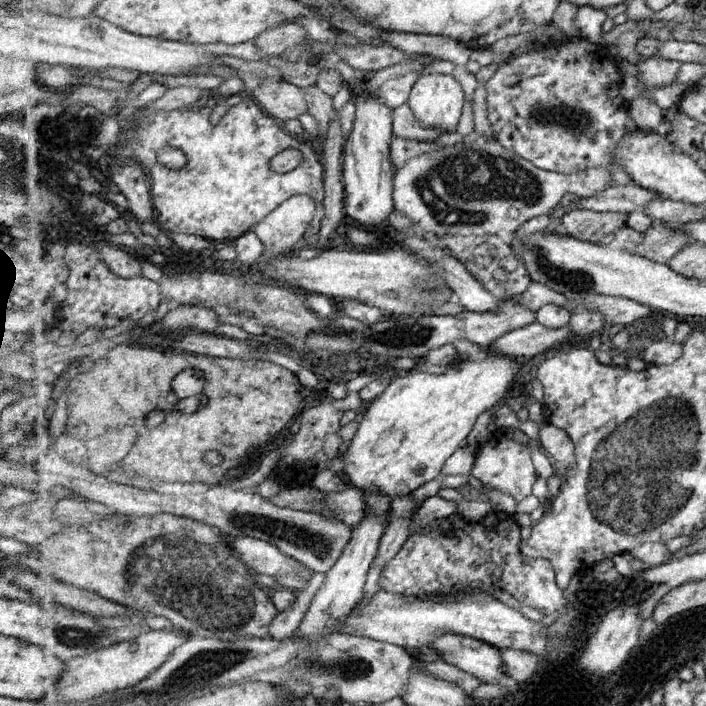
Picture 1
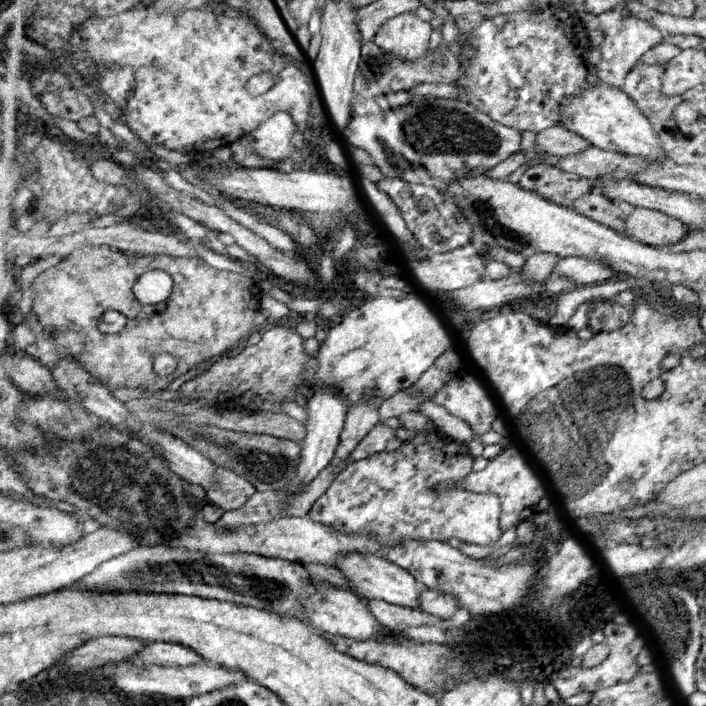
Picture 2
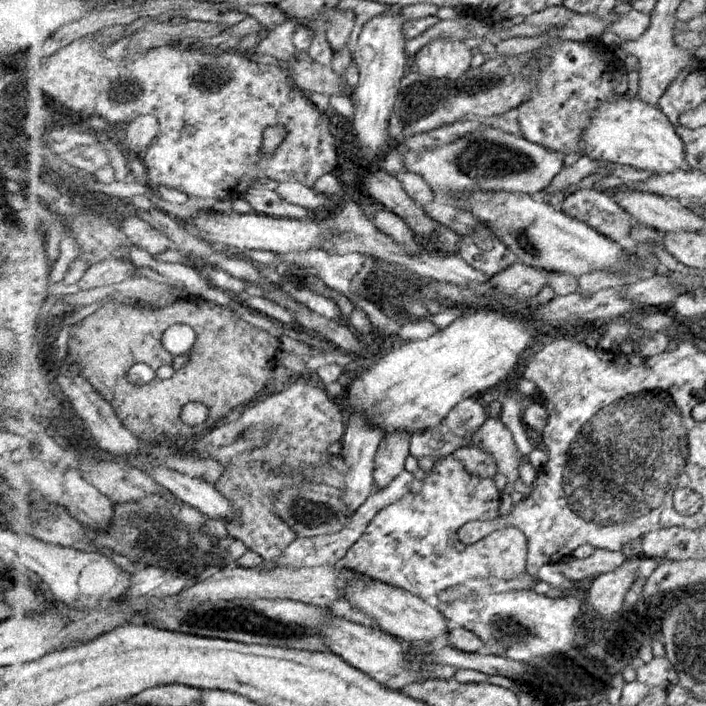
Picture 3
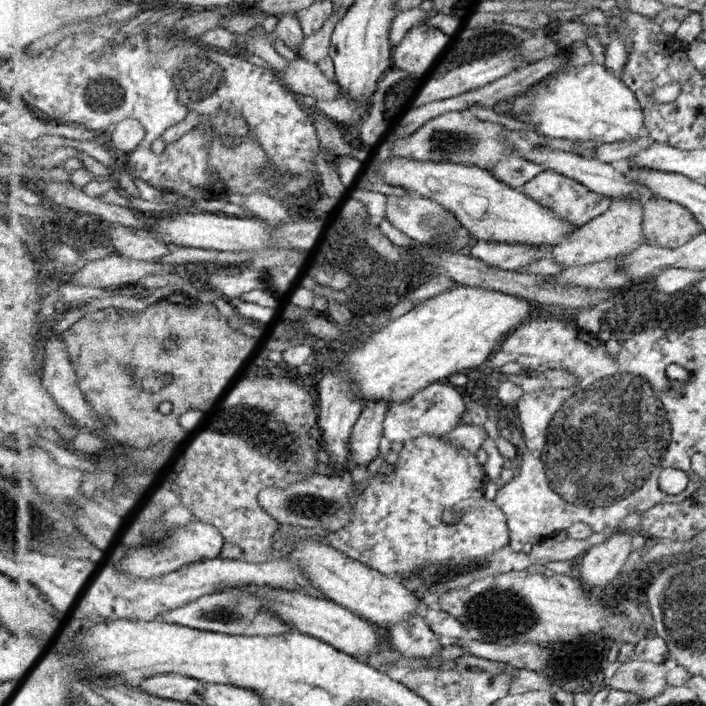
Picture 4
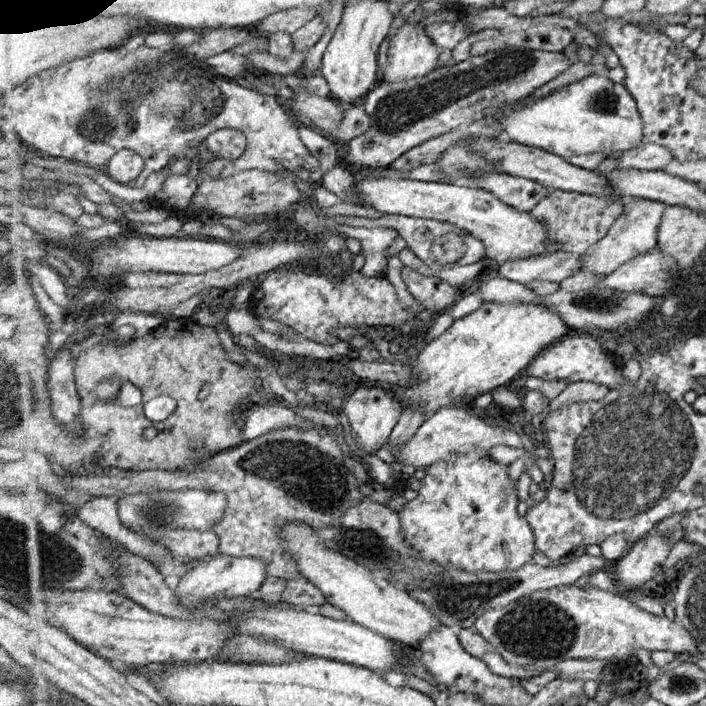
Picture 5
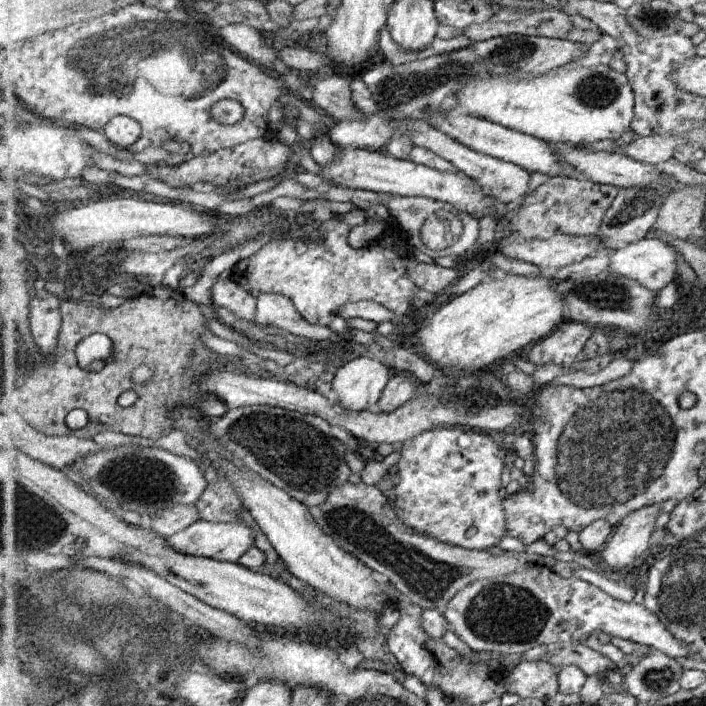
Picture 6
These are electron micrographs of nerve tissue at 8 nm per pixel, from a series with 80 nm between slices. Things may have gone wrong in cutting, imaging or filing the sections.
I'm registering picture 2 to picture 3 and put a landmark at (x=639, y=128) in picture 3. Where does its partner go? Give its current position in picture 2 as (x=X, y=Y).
(x=599, y=104)

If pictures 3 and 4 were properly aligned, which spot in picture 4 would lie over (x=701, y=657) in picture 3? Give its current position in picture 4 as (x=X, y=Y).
(x=691, y=636)

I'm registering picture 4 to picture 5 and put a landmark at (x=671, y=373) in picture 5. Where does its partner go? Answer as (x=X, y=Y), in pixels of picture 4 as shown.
(x=650, y=363)

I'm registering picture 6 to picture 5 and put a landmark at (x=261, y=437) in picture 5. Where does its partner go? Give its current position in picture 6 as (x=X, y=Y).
(x=243, y=408)

